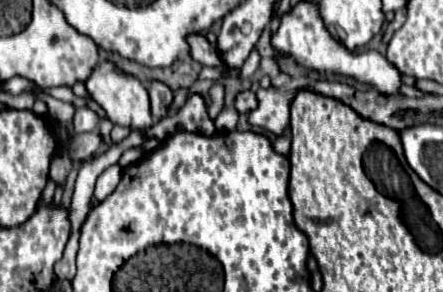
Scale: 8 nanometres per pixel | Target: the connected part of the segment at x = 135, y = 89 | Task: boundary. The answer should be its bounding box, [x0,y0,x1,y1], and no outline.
[85,60,155,130]

